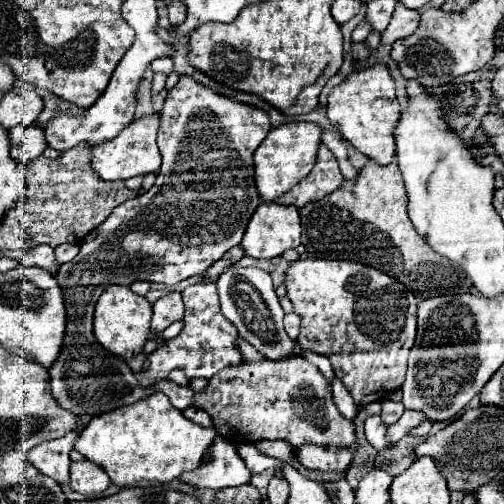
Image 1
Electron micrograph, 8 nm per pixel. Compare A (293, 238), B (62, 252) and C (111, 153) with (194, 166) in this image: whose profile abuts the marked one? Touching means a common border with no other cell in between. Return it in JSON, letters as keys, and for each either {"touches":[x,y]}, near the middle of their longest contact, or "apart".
{"A":{"touches":[249,221]},"B":{"touches":[74,256]},"C":{"touches":[157,143]}}

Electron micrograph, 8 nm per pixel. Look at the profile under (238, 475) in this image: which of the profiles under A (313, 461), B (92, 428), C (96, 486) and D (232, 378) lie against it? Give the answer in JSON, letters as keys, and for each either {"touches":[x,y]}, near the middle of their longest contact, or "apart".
{"A":"apart","B":{"touches":[192,470]},"C":"apart","D":{"touches":[225,439]}}

